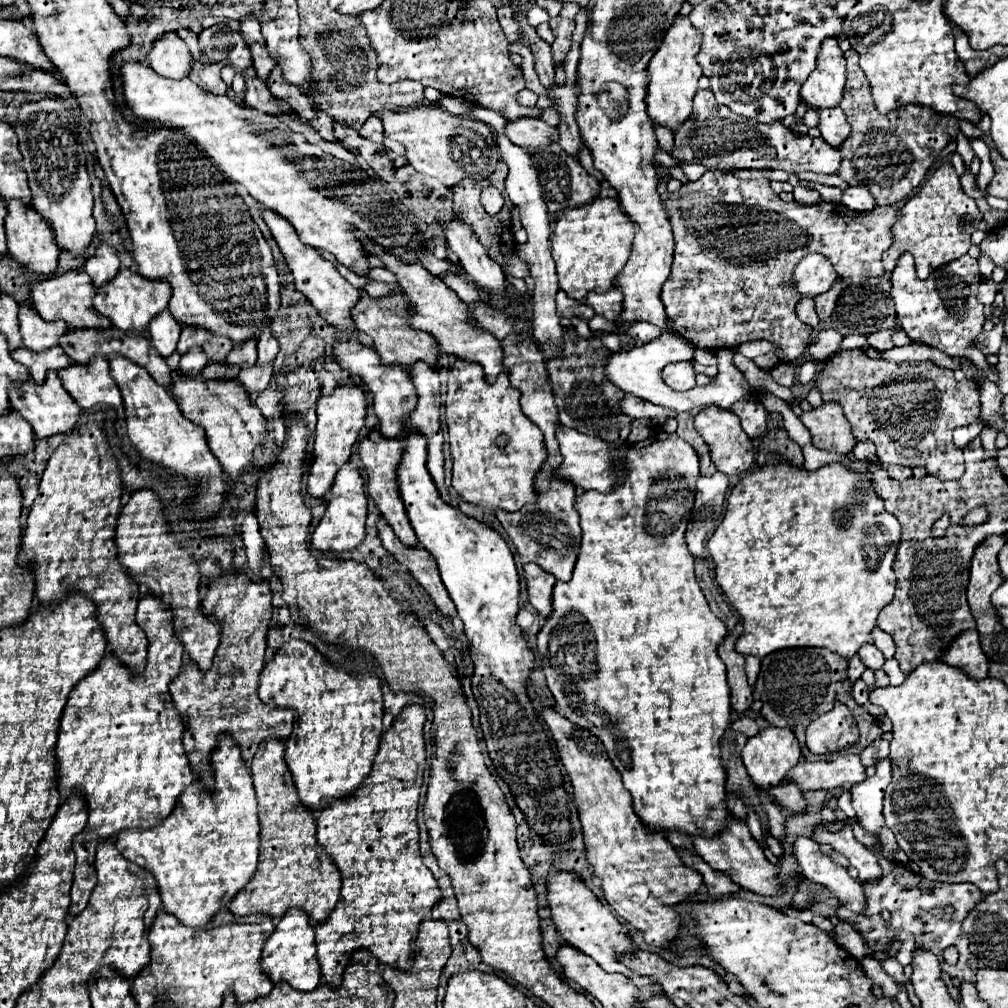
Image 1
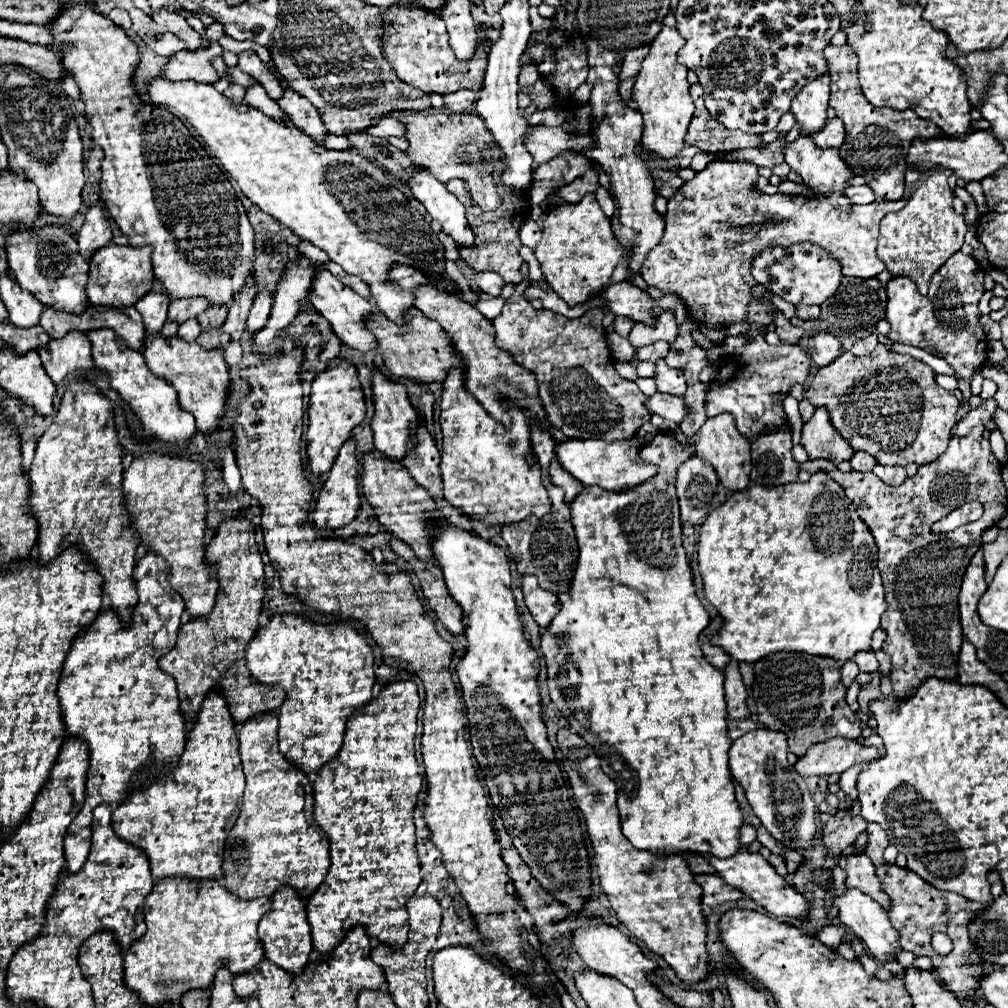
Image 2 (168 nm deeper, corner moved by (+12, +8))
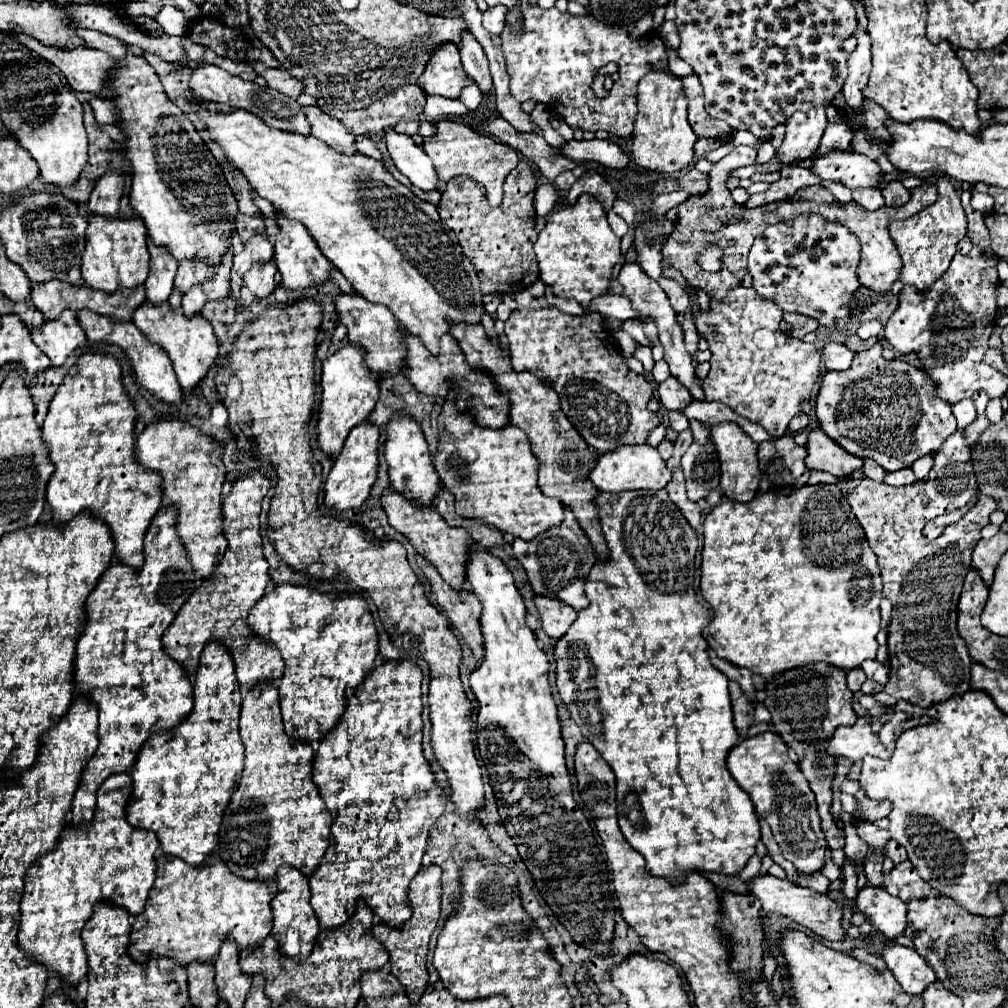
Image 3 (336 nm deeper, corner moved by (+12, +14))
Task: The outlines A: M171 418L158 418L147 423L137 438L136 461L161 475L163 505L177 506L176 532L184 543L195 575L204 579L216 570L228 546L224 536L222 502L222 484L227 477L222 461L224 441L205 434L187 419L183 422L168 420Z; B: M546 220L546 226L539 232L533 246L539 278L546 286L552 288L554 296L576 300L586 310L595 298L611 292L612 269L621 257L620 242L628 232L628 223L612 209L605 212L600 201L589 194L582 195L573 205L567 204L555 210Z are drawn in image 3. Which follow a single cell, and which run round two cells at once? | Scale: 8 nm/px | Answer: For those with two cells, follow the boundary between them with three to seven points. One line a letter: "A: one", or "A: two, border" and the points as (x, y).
A: one
B: two, border (607, 212), (606, 218), (609, 227), (621, 238)

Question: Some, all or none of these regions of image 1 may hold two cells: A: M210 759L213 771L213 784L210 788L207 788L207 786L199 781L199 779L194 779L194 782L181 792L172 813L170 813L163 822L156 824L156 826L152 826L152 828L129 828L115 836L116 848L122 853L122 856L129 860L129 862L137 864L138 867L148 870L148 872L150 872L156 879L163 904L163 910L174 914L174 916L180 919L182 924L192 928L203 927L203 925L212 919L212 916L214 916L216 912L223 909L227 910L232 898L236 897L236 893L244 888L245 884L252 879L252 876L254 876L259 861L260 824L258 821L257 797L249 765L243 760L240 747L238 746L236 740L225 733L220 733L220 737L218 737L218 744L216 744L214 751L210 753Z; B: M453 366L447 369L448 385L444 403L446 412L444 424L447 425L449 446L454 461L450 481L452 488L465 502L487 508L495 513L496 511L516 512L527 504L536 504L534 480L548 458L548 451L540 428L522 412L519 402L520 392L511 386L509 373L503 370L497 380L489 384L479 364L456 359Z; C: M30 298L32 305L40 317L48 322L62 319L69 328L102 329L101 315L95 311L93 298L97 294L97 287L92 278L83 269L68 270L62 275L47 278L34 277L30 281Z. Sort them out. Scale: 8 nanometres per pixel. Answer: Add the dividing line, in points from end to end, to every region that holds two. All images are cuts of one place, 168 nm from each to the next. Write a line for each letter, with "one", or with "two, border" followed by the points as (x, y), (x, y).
A: one
B: one
C: one

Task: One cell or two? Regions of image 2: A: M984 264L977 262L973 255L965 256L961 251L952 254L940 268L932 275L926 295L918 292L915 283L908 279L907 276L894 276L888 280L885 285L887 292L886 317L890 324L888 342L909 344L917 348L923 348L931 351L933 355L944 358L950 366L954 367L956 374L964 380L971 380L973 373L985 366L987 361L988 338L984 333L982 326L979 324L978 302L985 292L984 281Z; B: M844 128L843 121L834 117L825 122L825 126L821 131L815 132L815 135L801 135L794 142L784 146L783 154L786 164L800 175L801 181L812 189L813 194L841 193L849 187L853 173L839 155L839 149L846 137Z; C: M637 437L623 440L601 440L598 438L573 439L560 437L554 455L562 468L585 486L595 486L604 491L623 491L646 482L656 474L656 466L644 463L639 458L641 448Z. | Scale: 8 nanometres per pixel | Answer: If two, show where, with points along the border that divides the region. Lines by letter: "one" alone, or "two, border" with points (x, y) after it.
A: one
B: two, border (811, 136), (811, 139), (820, 147), (834, 147), (838, 149)
C: one

